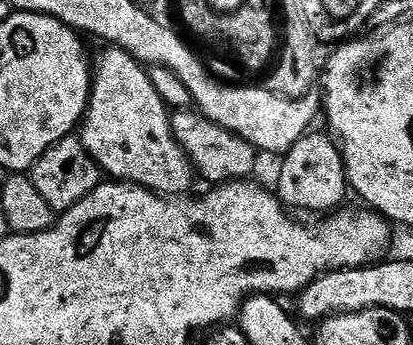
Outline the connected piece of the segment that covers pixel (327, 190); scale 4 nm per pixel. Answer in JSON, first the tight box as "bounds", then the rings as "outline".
{"bounds":[275,134,349,215],"outline":[[[308,134],[282,156],[275,193],[286,208],[323,215],[340,208],[346,202],[344,199],[349,186],[342,150],[328,134],[325,135]]]}

